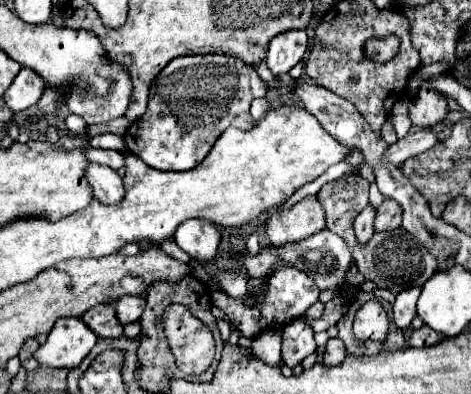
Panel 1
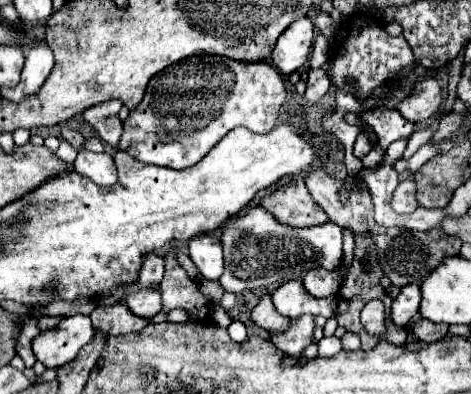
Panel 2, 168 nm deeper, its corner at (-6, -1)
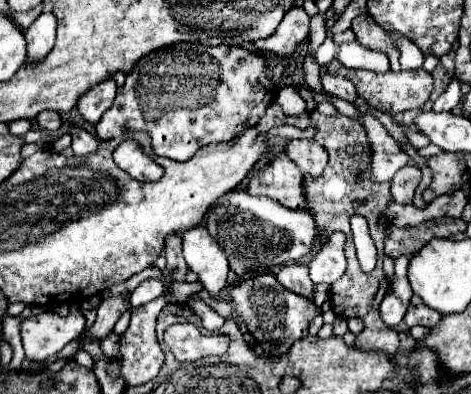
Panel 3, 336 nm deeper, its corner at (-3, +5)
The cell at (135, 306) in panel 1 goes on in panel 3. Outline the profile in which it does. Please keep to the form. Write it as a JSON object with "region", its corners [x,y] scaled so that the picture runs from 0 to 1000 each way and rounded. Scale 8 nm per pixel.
{"region":[[[333,706],[304,711],[282,741],[278,741],[278,782],[295,782],[329,756],[338,756],[346,741],[346,716]]]}

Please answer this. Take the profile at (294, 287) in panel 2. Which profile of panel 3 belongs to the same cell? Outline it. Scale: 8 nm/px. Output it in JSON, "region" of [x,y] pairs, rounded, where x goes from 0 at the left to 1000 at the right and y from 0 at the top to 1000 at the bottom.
{"region":[[[614,670],[601,675],[588,695],[588,711],[618,741],[639,746],[648,756],[665,751],[665,716],[656,706],[656,680],[648,670]]]}

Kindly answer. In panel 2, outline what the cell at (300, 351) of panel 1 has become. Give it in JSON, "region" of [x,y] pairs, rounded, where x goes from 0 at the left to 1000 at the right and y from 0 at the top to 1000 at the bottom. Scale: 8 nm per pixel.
{"region":[[[637,802],[620,812],[620,827],[607,848],[573,848],[573,863],[599,888],[607,904],[641,904],[645,883],[667,868],[667,807],[662,802]]]}

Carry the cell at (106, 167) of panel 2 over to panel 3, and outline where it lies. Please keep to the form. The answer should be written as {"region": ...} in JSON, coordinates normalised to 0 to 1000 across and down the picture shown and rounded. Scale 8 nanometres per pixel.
{"region":[[[146,315],[146,340],[151,340],[151,355],[155,355],[151,376],[163,396],[185,396],[185,391],[202,386],[206,371],[210,371],[206,350],[163,315]]]}

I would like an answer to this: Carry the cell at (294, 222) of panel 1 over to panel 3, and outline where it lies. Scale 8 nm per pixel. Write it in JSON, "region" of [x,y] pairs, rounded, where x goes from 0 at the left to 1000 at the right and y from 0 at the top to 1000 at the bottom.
{"region":[[[588,391],[563,426],[546,431],[524,487],[533,497],[571,497],[609,528],[648,528],[648,492],[639,477],[643,437],[609,401],[609,391]]]}

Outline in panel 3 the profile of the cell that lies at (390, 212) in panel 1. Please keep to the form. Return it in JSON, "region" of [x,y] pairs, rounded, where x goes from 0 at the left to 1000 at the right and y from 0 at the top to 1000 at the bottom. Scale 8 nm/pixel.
{"region":[[[873,416],[851,426],[834,447],[834,462],[830,462],[834,508],[847,513],[847,518],[873,518],[877,513],[877,487],[881,487],[890,462],[894,462],[894,431],[890,426],[877,426]]]}

